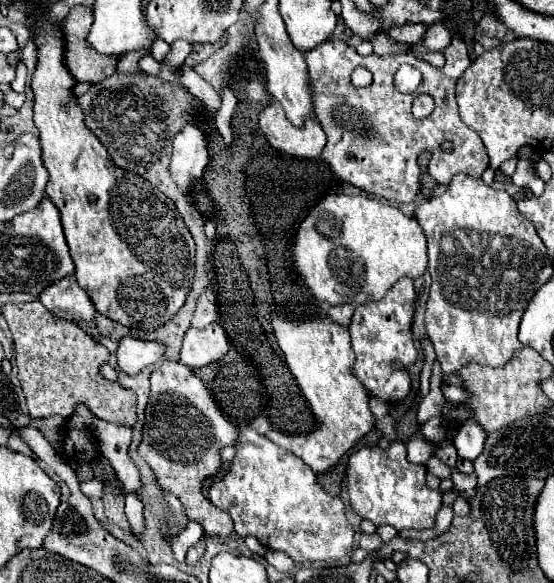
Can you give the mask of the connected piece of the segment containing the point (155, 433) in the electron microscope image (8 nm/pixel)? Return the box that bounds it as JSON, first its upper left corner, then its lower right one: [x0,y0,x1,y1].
[138,362,234,566]

